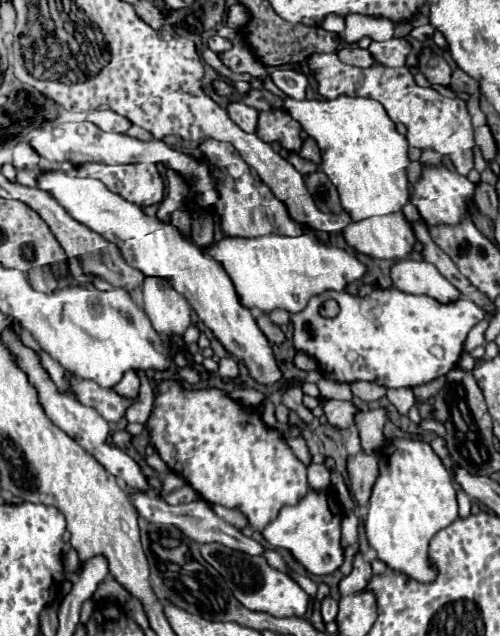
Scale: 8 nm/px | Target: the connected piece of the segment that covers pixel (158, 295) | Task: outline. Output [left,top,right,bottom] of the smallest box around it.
[142,277,190,335]

